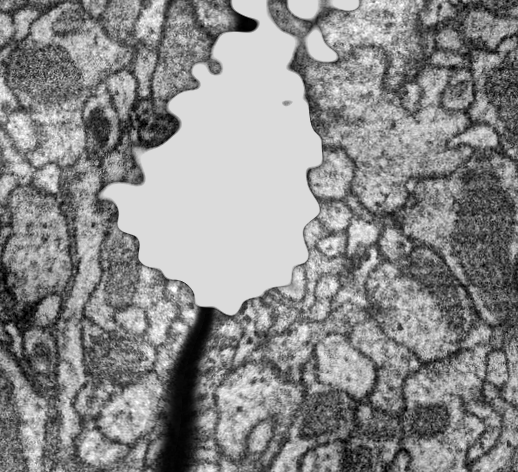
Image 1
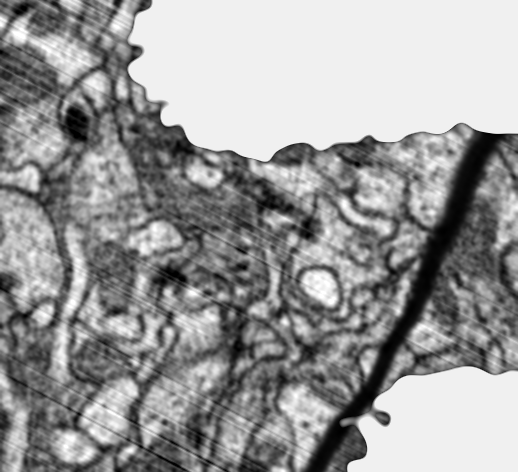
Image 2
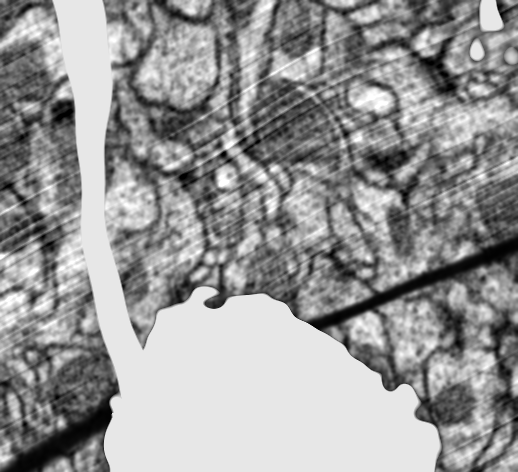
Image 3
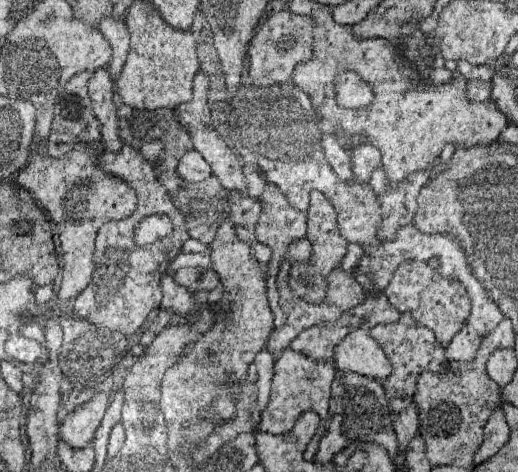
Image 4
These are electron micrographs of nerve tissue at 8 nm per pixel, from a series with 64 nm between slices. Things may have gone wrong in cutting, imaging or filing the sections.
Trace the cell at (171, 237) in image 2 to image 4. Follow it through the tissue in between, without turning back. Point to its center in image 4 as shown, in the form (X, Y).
(156, 227)

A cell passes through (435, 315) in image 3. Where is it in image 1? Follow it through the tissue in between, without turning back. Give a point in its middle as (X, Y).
(396, 362)

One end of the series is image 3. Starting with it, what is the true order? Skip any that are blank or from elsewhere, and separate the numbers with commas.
3, 4, 1, 2

